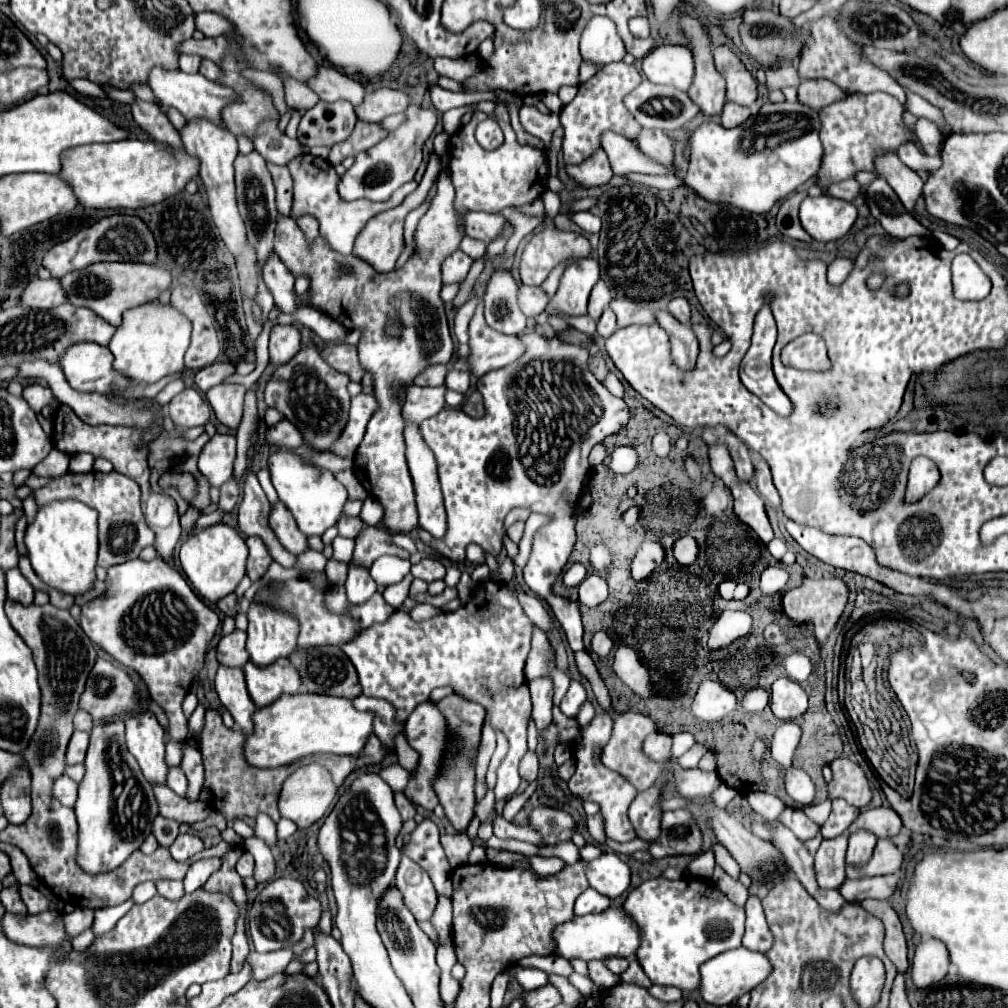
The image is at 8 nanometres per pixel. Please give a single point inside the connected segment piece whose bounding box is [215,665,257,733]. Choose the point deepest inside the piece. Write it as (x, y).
(230, 684)

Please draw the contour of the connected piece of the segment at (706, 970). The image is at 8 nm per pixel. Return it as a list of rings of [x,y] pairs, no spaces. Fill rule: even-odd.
[[[739,947],[733,951],[725,951],[701,965],[701,989],[699,991],[701,991],[701,997],[711,1005],[729,1005],[731,1001],[749,993],[753,987],[765,981],[771,971],[773,971],[773,965],[769,959],[765,959],[765,953]]]

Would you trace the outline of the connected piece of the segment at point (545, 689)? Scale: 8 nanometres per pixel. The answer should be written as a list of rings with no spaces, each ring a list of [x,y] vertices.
[[[549,675],[539,677],[529,683],[533,713],[531,717],[537,723],[537,729],[545,729],[551,725],[551,705],[553,705],[553,681]]]

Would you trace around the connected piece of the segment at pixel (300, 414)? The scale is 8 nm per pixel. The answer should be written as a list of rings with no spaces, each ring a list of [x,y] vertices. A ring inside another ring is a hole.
[[[305,343],[287,363],[275,367],[265,387],[265,403],[267,407],[275,407],[283,413],[283,417],[301,431],[307,447],[315,451],[329,451],[333,441],[341,437],[345,421],[349,421],[349,383],[349,375],[333,371],[333,367],[323,361],[321,351],[313,343]]]

